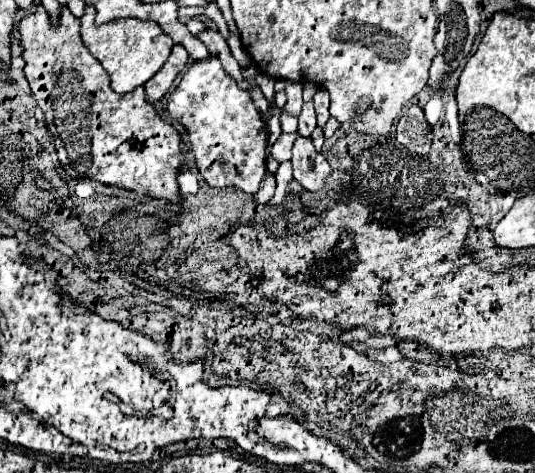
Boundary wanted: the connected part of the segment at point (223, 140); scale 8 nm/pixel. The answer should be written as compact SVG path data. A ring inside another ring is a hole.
M210 57L206 63L194 63L186 69L180 85L170 93L166 109L180 125L184 125L200 175L210 187L236 187L250 195L260 189L266 175L264 151L268 145L268 127L254 107L250 93L236 87L234 79L226 75L218 59Z

